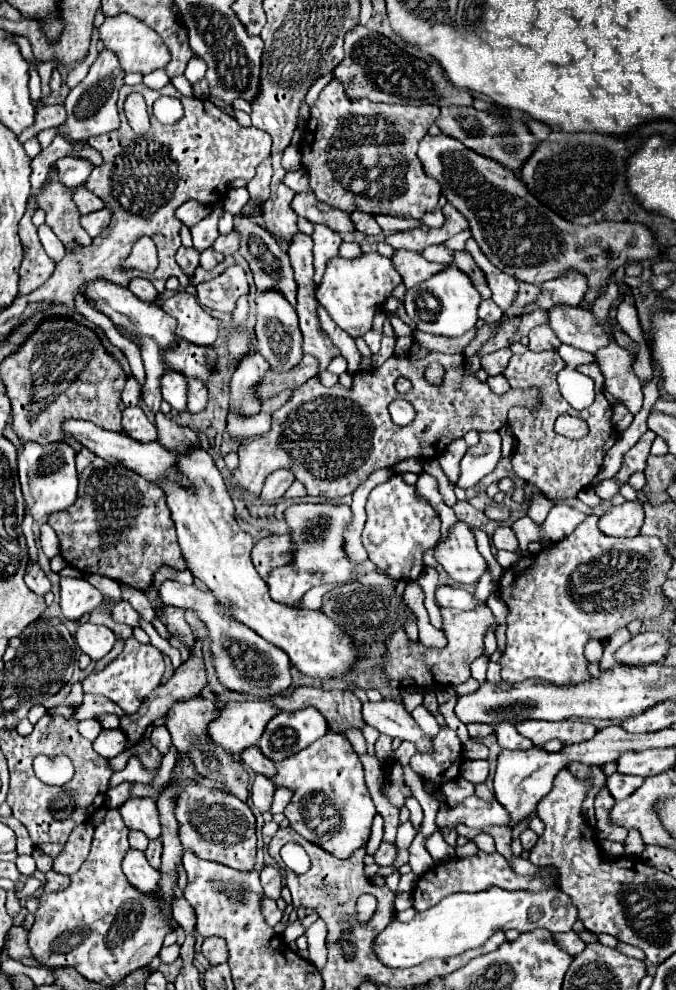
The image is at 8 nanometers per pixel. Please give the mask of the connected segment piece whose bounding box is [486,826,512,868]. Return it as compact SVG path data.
M494 826L494 828L486 828L486 832L494 838L496 842L496 850L508 860L510 868L512 868L512 850L510 850L510 842L512 842L512 830L504 828L504 826Z

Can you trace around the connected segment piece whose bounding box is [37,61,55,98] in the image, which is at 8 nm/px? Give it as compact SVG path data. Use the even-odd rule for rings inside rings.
M50 61L41 62L40 64L37 65L37 71L41 79L41 89L42 89L41 98L46 97L50 93L49 81L54 68L55 66L53 62Z

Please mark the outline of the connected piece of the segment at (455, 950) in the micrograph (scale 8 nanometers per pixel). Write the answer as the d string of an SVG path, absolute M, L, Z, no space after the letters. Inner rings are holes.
M490 888L478 894L452 894L438 906L416 914L410 922L392 920L374 940L376 958L388 968L410 968L430 958L458 956L470 948L482 946L494 932L516 928L518 932L532 932L546 928L550 932L568 932L578 920L578 910L570 898L558 890L548 888L542 892L508 892Z

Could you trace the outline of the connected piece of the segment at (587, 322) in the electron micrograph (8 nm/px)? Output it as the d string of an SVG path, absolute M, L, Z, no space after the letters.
M578 306L552 308L548 312L548 324L552 326L560 342L590 354L596 354L600 348L612 342L612 336L604 330L604 326L600 326L600 322L588 310L582 310Z

